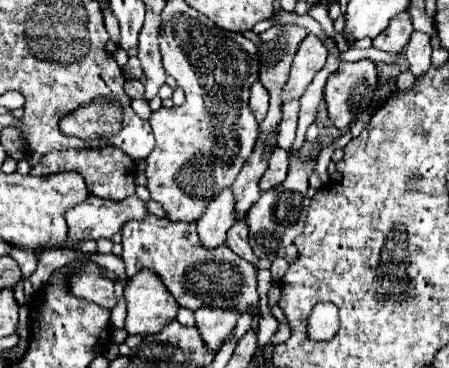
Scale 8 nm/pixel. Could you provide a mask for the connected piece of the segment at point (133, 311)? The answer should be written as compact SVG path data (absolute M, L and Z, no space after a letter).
M140 270L134 278L128 278L124 298L128 304L128 334L154 334L162 330L170 318L176 318L180 308L152 270Z

